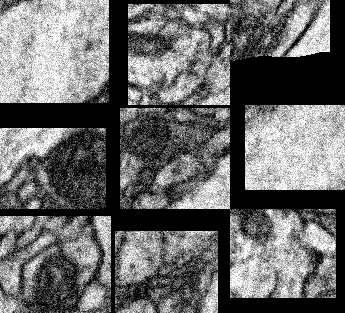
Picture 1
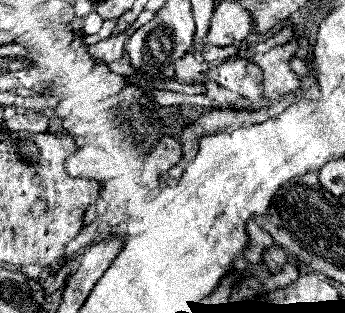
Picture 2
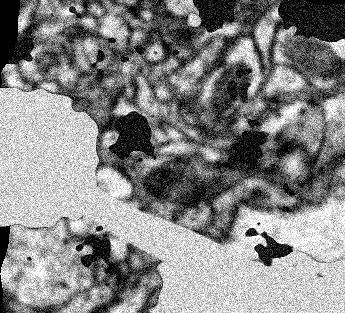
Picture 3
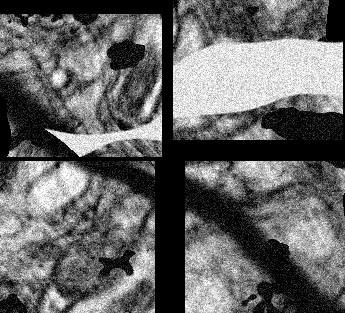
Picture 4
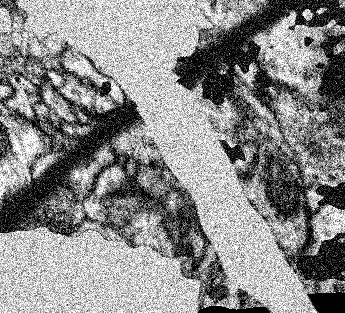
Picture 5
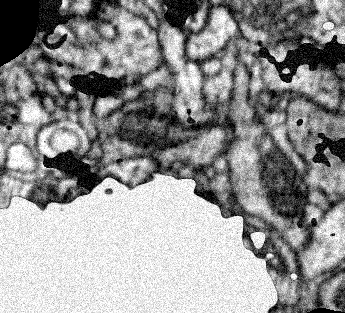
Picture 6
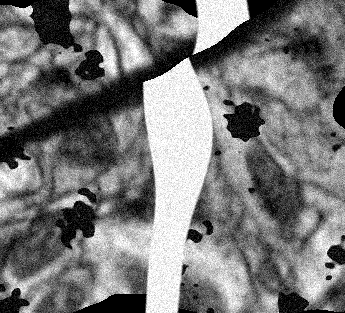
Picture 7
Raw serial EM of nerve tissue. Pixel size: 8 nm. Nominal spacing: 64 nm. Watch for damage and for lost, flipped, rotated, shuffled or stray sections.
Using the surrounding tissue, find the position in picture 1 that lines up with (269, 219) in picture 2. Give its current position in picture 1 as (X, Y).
(42, 161)

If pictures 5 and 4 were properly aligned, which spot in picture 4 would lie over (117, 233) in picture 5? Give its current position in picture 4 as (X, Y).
(196, 273)

